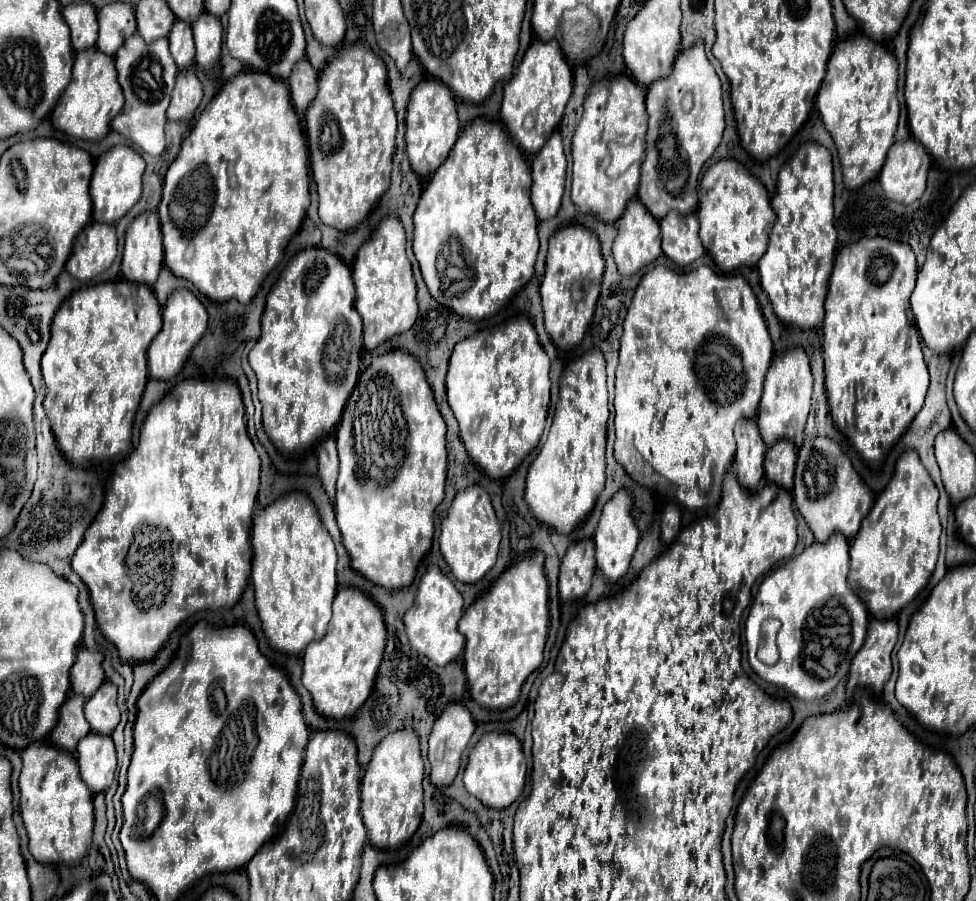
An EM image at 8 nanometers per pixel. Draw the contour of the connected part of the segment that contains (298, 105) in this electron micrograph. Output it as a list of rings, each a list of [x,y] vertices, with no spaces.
[[[301,59],[289,77],[289,91],[291,101],[297,111],[305,111],[307,105],[313,101],[317,89],[317,71],[311,67],[307,59]]]

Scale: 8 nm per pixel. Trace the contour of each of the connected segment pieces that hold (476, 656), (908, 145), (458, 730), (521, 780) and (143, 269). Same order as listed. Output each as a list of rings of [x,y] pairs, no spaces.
[[[543,553],[523,555],[505,569],[493,587],[481,595],[459,621],[465,637],[465,675],[471,697],[485,709],[509,709],[519,699],[519,689],[543,661],[549,627],[549,585]]]
[[[897,141],[891,145],[879,175],[885,197],[909,205],[925,193],[931,157],[925,147],[915,141]]]
[[[451,701],[445,705],[445,709],[441,711],[441,715],[437,717],[437,721],[433,723],[431,735],[429,735],[429,763],[431,763],[431,783],[437,787],[445,787],[451,785],[459,765],[461,765],[461,755],[471,739],[475,731],[475,721],[469,713],[469,709],[459,703],[459,701]]]
[[[491,731],[483,733],[475,743],[473,751],[469,753],[463,781],[465,789],[481,803],[493,809],[503,809],[509,807],[519,797],[519,793],[525,787],[525,777],[527,777],[527,761],[517,737],[511,733]]]
[[[145,211],[131,221],[125,233],[121,271],[129,281],[153,285],[163,267],[163,233],[157,211]]]

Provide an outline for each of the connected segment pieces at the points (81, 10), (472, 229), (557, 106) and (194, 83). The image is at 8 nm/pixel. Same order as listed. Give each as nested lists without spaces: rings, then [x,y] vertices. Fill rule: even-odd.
[[[71,3],[63,7],[63,19],[71,29],[73,49],[89,49],[97,41],[97,11],[91,3]]]
[[[475,119],[463,127],[449,161],[429,177],[413,215],[413,253],[433,299],[449,305],[457,315],[479,321],[495,315],[533,277],[539,251],[537,217],[529,201],[531,173],[519,147],[497,121]]]
[[[555,39],[547,43],[533,41],[525,51],[523,61],[515,69],[513,79],[503,89],[503,101],[501,101],[501,117],[507,121],[505,127],[525,153],[531,153],[531,155],[539,153],[545,141],[551,137],[551,133],[559,127],[565,105],[571,97],[571,89],[573,89],[573,75],[569,65],[565,63],[559,43]],[[525,115],[531,115],[535,121],[533,133],[525,133],[523,129]]]
[[[191,65],[187,69],[181,69],[177,75],[173,99],[169,103],[169,113],[167,117],[171,121],[183,121],[191,119],[195,109],[199,107],[203,97],[203,85],[197,77],[197,67]]]

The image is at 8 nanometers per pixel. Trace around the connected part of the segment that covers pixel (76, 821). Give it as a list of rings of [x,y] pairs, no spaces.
[[[31,743],[21,759],[21,817],[29,833],[31,855],[39,863],[77,865],[87,855],[93,835],[93,793],[81,781],[75,755],[55,745]]]

